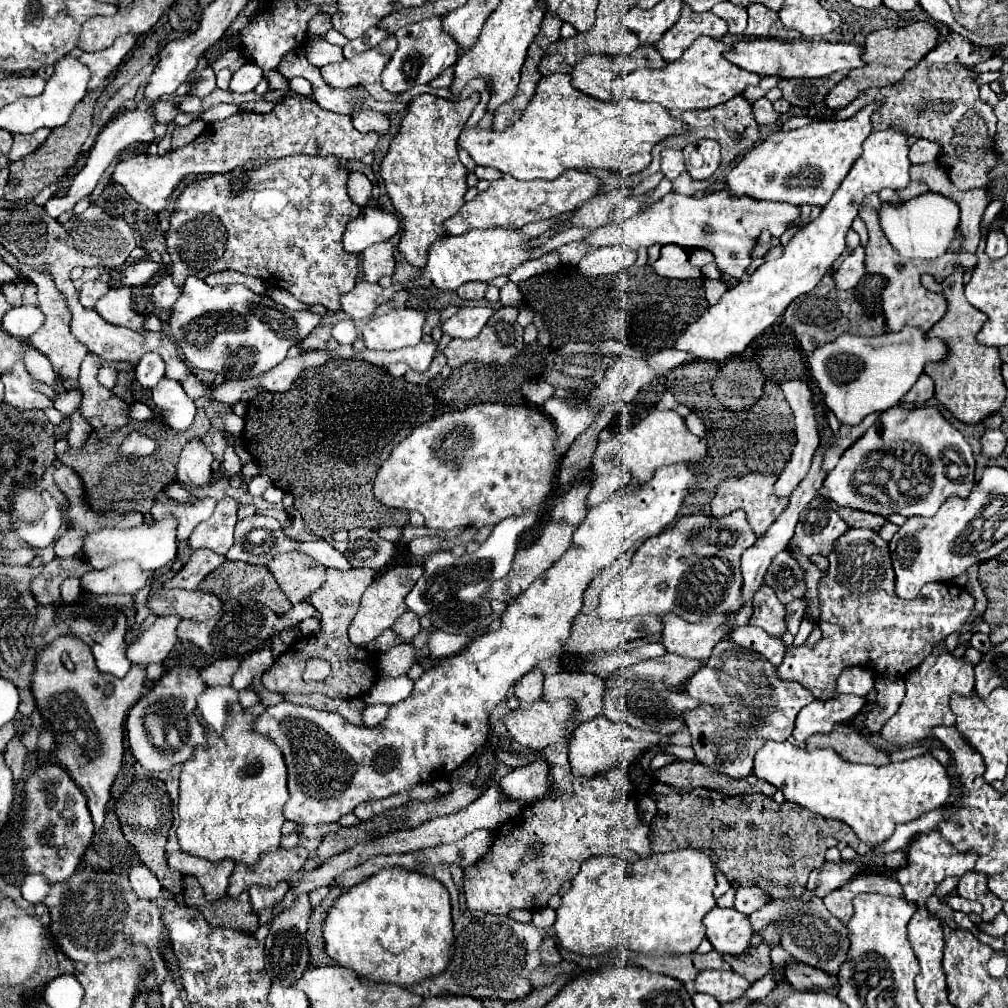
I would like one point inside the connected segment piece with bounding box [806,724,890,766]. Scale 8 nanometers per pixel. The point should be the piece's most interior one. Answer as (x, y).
(850, 745)

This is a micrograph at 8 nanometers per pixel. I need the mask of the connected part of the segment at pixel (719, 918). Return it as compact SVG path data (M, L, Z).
M714 908L704 916L706 938L720 954L742 954L754 928L748 926L748 916L734 910L734 908Z

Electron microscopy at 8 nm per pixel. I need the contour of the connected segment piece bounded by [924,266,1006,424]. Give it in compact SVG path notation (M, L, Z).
M954 266L952 276L944 278L942 282L944 298L948 300L946 318L936 322L936 326L928 332L926 338L938 338L946 344L948 354L940 362L928 362L924 372L936 382L936 398L962 422L978 424L984 416L994 414L1000 410L1006 398L1006 386L1000 374L1000 354L998 348L988 348L976 342L976 334L988 320L988 316L976 310L964 298L964 272L960 266Z

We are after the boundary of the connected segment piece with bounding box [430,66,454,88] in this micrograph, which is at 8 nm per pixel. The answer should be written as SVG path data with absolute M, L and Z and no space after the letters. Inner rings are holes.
M450 66L448 70L444 70L444 74L440 74L440 78L434 78L430 82L432 88L448 88L454 82L454 66Z

